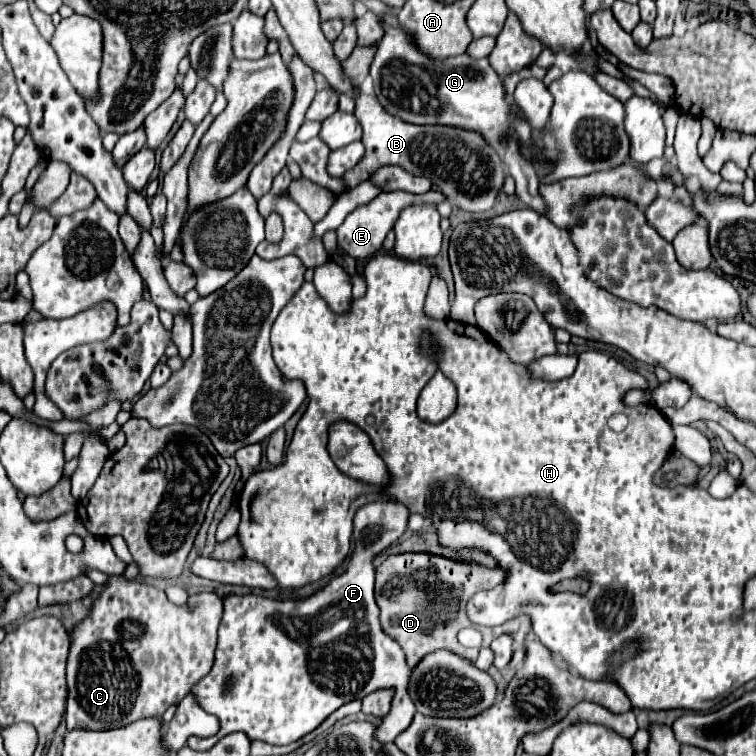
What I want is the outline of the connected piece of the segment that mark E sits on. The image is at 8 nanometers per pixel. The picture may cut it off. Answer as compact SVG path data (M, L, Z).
M406 191L380 193L370 203L356 207L344 219L344 223L336 231L338 247L344 249L352 259L370 259L370 257L374 257L376 253L382 251L384 237L392 229L392 225L396 223L402 209L406 209L406 207L410 207L414 203L438 203L438 201L442 201L442 195L438 195L438 191L428 191L428 193L422 193L422 195L412 195L412 193L406 193Z

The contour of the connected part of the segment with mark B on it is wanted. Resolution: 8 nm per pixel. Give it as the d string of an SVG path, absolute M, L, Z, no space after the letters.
M358 95L356 101L356 119L362 125L362 143L366 147L364 157L360 159L354 171L344 175L350 189L356 187L382 165L400 165L412 175L428 175L432 185L450 201L454 207L470 213L484 213L490 211L502 191L504 185L504 169L500 155L486 143L486 139L478 131L450 127L450 125L412 125L404 123L402 119L390 115L374 97Z

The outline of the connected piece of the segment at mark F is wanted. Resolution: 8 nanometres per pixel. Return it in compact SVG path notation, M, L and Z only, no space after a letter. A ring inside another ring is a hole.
M392 499L374 501L360 507L354 517L354 553L348 571L308 599L278 601L260 595L230 595L224 599L224 617L218 629L214 667L210 675L206 675L192 689L192 693L198 697L200 707L220 719L220 731L212 737L190 737L188 745L192 749L206 751L232 731L244 731L250 739L258 739L270 745L288 745L292 741L298 741L306 733L314 731L342 703L350 701L350 683L354 681L367 681L355 694L357 699L378 689L395 689L392 731L376 731L374 739L378 743L394 743L394 739L410 727L416 713L416 707L406 691L410 667L398 643L390 639L380 625L380 609L374 601L374 569L370 569L374 555L384 551L404 535L408 527L408 517L410 509L404 503ZM316 667L324 667L324 689L314 683ZM228 679L232 679L232 689L224 693L224 683Z

